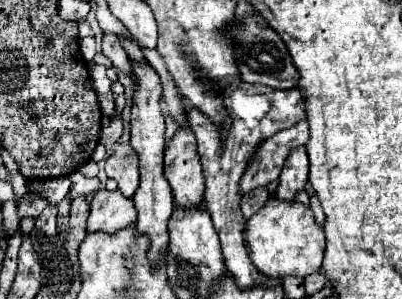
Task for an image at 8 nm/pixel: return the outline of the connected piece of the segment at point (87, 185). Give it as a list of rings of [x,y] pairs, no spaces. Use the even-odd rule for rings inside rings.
[[[75,171],[75,173],[71,175],[71,191],[69,191],[69,197],[71,197],[71,199],[75,199],[75,197],[79,197],[79,195],[91,197],[97,189],[99,189],[99,179],[97,179],[97,177],[89,179],[89,177],[83,177],[79,171]]]

